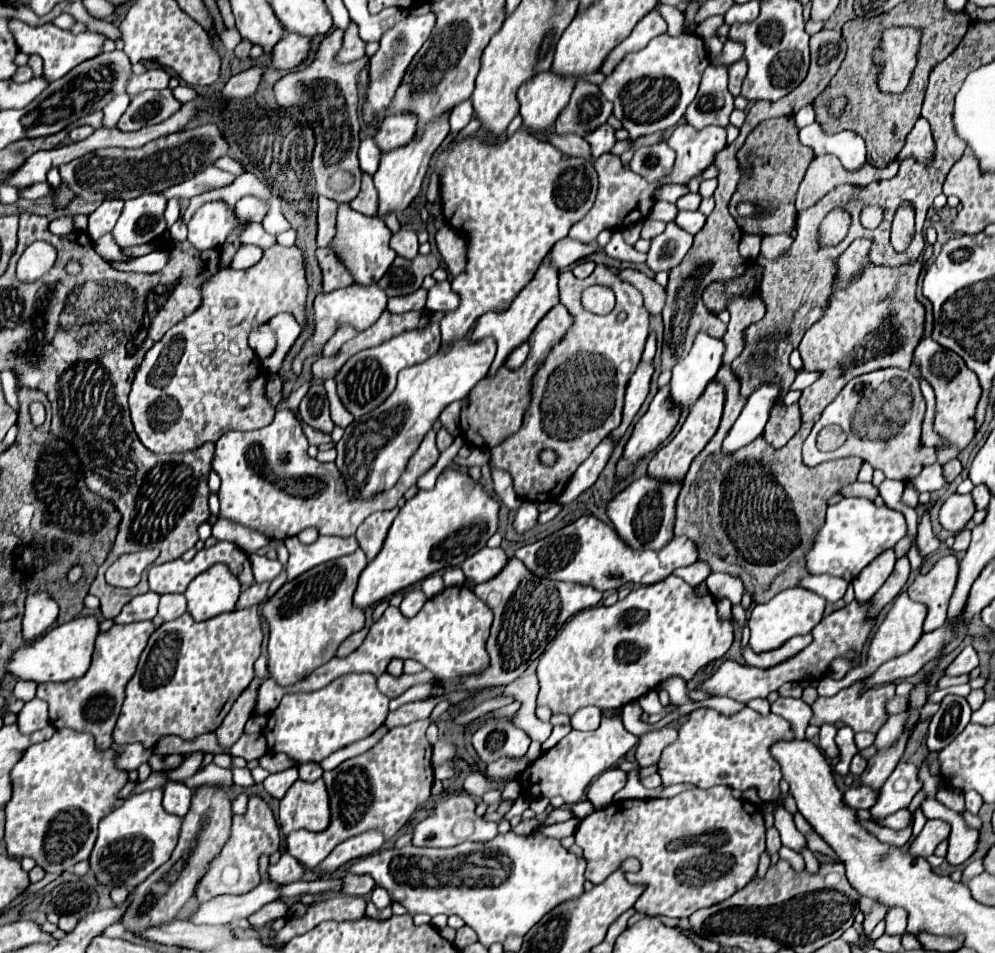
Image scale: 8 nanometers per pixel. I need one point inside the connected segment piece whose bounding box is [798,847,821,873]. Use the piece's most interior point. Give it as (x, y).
(812, 863)

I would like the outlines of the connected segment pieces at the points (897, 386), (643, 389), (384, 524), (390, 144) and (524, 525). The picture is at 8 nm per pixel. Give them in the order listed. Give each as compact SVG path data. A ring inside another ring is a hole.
M885 368L863 374L847 382L839 396L823 410L821 418L815 422L811 434L803 444L803 464L813 468L821 462L857 456L869 462L873 468L881 470L885 478L909 480L915 478L925 466L937 462L937 452L933 448L921 446L921 424L925 416L925 398L919 390L919 378L901 368ZM827 424L839 424L847 434L847 442L835 452L819 452L815 438L819 430Z
M639 362L637 370L633 372L629 384L627 384L627 392L625 392L625 408L623 408L623 422L620 426L612 431L609 436L613 439L615 446L626 432L633 416L639 412L641 404L645 402L647 394L649 394L649 382L653 376L655 368L653 362Z
M393 508L393 510L387 510L387 512L375 512L371 514L359 528L357 528L357 542L359 542L359 548L365 552L367 560L373 560L383 542L385 542L385 536L387 536L387 530L391 526L391 522L395 520L399 508Z
M399 112L399 114L389 114L387 120L383 122L383 128L375 132L375 142L381 148L381 152L389 152L397 146L407 144L415 136L417 130L417 116L411 112Z
M523 500L519 510L515 512L515 522L513 522L513 528L521 534L521 532L527 532L531 530L535 524L537 524L537 504L529 502L529 500Z

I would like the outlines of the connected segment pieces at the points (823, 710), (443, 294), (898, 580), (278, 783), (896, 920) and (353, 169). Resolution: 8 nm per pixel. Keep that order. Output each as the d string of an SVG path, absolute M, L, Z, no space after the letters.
M863 682L853 684L851 688L841 690L839 694L831 696L831 698L817 698L811 704L813 716L809 720L809 724L813 726L823 726L823 724L835 724L835 722L845 722L849 728L853 728L853 732L873 732L877 734L879 728L885 724L887 714L885 714L885 702L889 698L895 696L895 684L885 684L873 690L867 690L863 696L859 696L859 688L863 686Z
M449 280L437 282L429 294L427 294L427 302L425 302L425 310L429 314L433 312L447 312L447 310L455 310L459 306L459 296L455 296L451 292L451 284Z
M901 558L897 560L895 564L895 570L891 572L891 576L887 578L887 582L877 590L877 594L869 600L869 610L867 610L867 618L873 620L877 618L877 614L883 610L885 604L889 604L905 586L907 578L909 578L909 572L911 572L911 566L909 566L909 560L907 558Z
M289 768L289 770L283 770L283 772L271 774L271 776L263 782L263 786L265 786L265 790L267 790L269 796L281 800L281 798L287 794L287 790L293 786L293 782L295 782L297 778L299 778L299 776L297 776L297 768Z
M891 908L887 912L887 934L905 934L907 926L907 912L903 908Z
M333 30L319 46L315 62L311 62L305 70L289 72L275 84L277 102L283 106L299 106L315 130L317 146L313 150L313 176L317 192L325 198L331 198L339 204L351 202L361 188L361 168L357 160L359 150L359 92L357 92L357 74L369 62L367 56L339 64L335 60L339 48L343 44L343 32Z

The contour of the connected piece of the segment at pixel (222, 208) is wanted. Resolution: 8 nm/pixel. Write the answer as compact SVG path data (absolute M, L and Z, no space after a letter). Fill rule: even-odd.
M209 202L199 206L187 224L187 240L197 250L219 248L237 226L237 220L231 212L233 208L223 202Z

